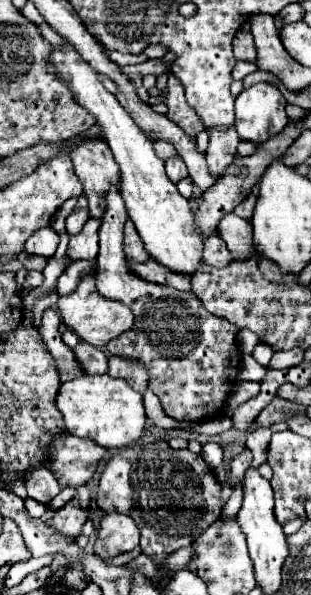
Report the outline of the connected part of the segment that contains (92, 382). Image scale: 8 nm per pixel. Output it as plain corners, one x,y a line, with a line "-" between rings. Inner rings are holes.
108,374
80,376
60,386
56,396
56,408
60,408
66,428
72,436
90,438
96,444
112,450
136,442
146,430
146,414
142,396
124,380
116,380

